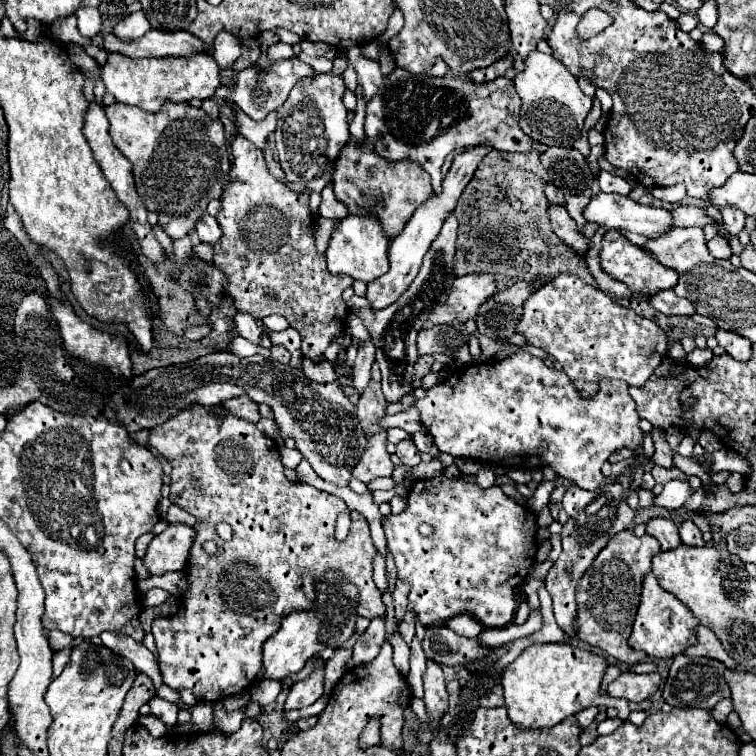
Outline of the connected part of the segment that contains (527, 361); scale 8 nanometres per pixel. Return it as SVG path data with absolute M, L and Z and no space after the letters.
M520 352L520 354L514 354L514 356L508 356L500 362L476 362L476 364L470 364L466 368L460 370L460 376L454 374L450 378L446 378L442 384L436 384L434 388L430 388L426 392L426 396L422 400L416 400L414 406L418 408L420 412L420 420L422 420L422 426L428 430L428 434L434 438L434 444L440 452L446 452L446 454L452 454L456 458L474 458L474 460L480 460L480 462L486 462L486 464L496 464L500 466L506 458L530 458L530 456L538 456L538 466L552 466L558 476L564 476L568 480L574 480L580 488L584 490L596 490L596 486L600 486L600 482L604 480L604 474L600 472L602 464L610 458L610 454L618 448L624 448L626 444L634 444L634 448L642 442L642 430L638 428L638 414L636 414L636 406L632 402L632 396L628 394L628 384L620 382L620 380L614 380L614 378L606 378L606 380L600 380L598 382L598 392L594 396L584 396L580 390L576 390L576 386L572 386L572 380L562 372L562 370L556 370L556 368L550 368L544 364L544 360L528 354L528 352Z

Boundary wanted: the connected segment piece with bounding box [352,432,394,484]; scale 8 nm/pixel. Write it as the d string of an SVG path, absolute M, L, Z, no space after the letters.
M380 432L376 436L367 437L364 456L352 470L352 476L360 482L372 482L380 476L392 476L394 464L390 460L390 454L386 449L387 432Z

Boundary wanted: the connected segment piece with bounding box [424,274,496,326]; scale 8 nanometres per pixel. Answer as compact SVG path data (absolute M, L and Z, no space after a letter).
M468 274L456 278L452 284L452 292L448 300L430 314L424 326L448 324L448 322L466 322L476 316L478 306L496 292L496 276L494 274Z

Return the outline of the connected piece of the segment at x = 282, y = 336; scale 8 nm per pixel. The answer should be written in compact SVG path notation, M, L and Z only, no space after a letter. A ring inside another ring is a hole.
M286 328L284 332L268 332L272 344L282 344L290 350L292 360L289 365L300 368L300 334L294 328Z

